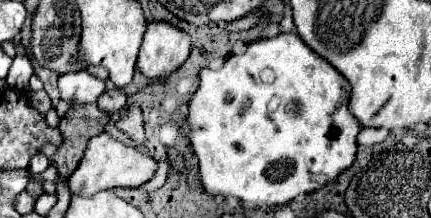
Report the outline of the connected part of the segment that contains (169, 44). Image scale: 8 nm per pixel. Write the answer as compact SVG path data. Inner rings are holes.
M151 22L147 26L137 66L153 82L163 82L179 70L191 52L191 38L165 22Z

